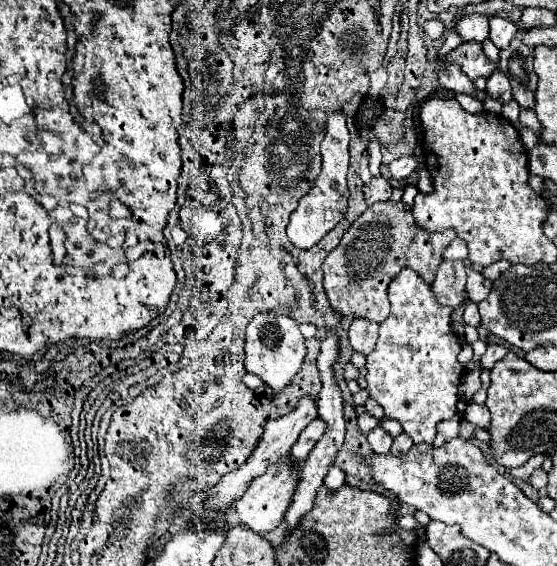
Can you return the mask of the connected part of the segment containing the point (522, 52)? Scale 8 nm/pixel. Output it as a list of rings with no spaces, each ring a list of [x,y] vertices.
[[[524,29],[518,31],[518,37],[512,39],[512,45],[508,45],[508,49],[500,51],[498,69],[510,79],[512,95],[520,109],[534,109],[538,77],[532,69],[532,49],[522,45],[522,33]]]

